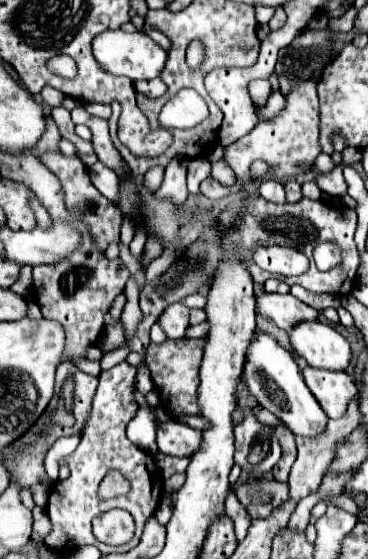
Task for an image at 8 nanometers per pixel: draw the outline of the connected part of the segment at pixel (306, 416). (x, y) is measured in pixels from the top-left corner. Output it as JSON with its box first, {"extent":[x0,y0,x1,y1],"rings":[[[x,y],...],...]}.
{"extent":[244,334,330,438],"rings":[[[258,334],[252,338],[246,354],[244,374],[246,374],[246,384],[250,392],[258,398],[260,406],[270,410],[274,416],[278,416],[294,434],[314,438],[326,430],[330,418],[322,412],[318,400],[314,400],[312,392],[306,388],[298,364],[290,356],[290,352],[278,346],[278,342],[272,336]]]}

